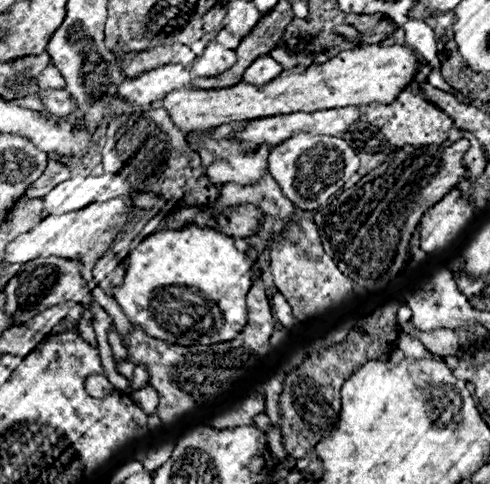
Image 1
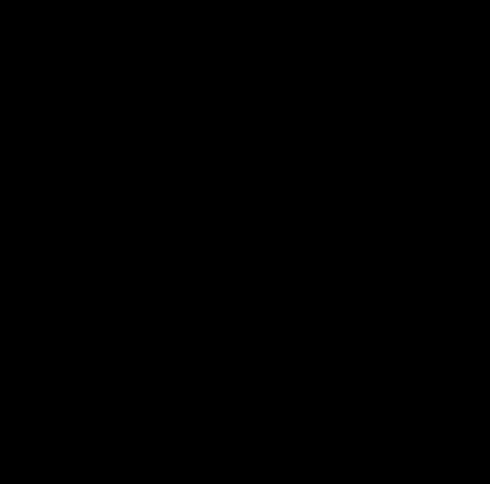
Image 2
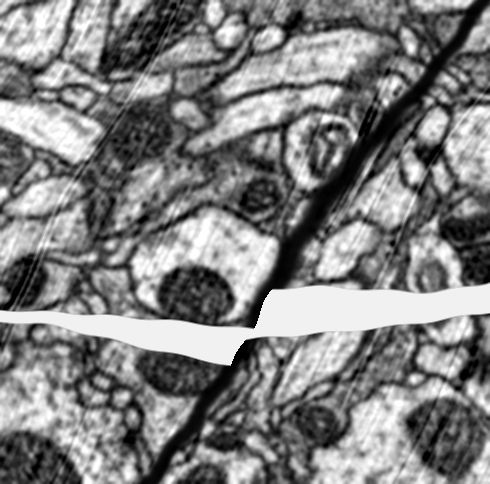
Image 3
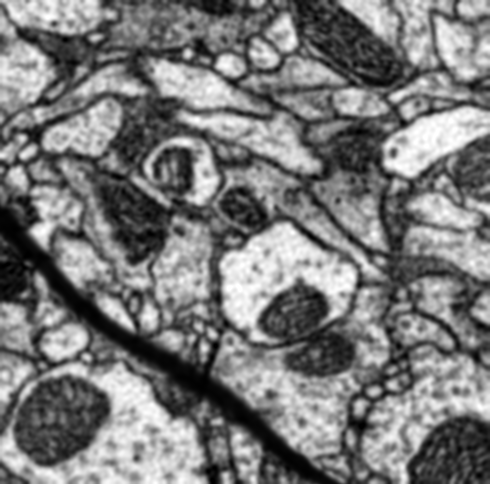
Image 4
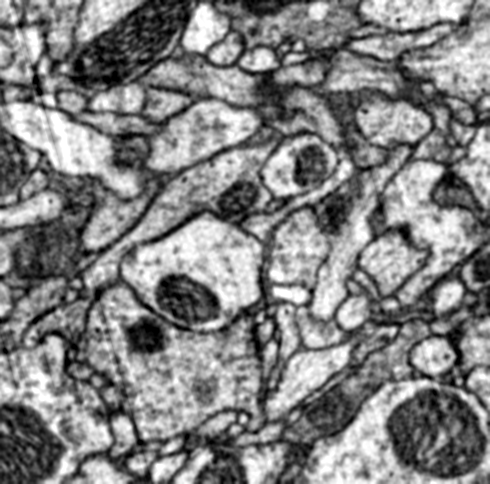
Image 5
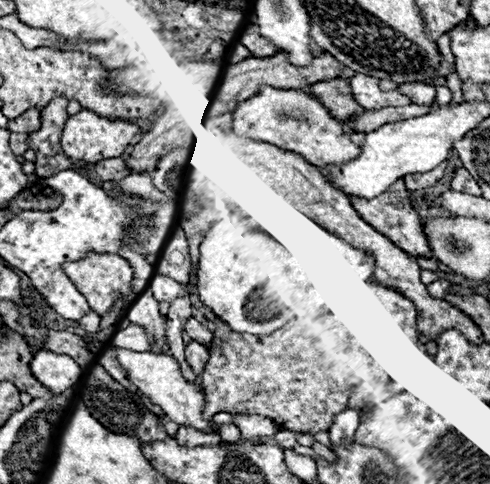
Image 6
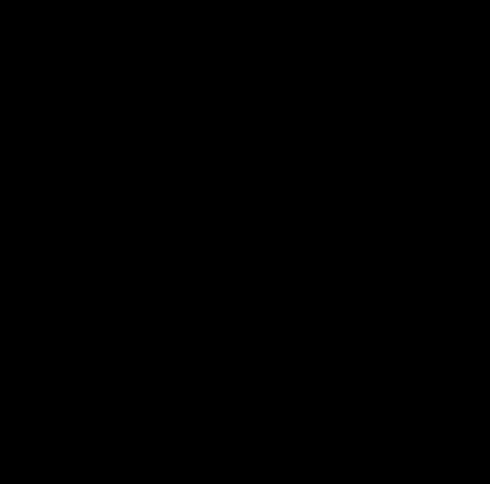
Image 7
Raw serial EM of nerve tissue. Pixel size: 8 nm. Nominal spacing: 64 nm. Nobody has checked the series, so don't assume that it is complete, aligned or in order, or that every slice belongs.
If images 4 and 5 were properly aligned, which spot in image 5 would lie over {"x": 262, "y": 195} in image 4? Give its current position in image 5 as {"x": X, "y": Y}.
{"x": 221, "y": 188}

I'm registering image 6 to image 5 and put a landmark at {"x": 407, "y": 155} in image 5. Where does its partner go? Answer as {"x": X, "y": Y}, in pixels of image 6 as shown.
{"x": 80, "y": 165}

